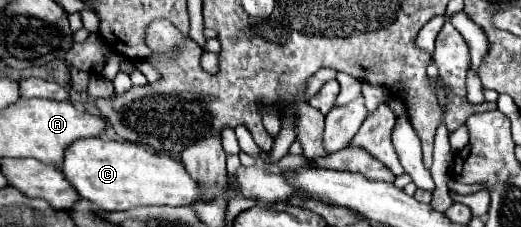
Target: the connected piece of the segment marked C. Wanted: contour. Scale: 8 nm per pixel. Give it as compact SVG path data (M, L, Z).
M101 137L77 139L65 149L59 169L79 197L89 199L99 211L123 211L141 205L177 207L195 203L197 199L211 199L211 195L201 193L181 161L163 153L151 153L127 141L107 141Z

